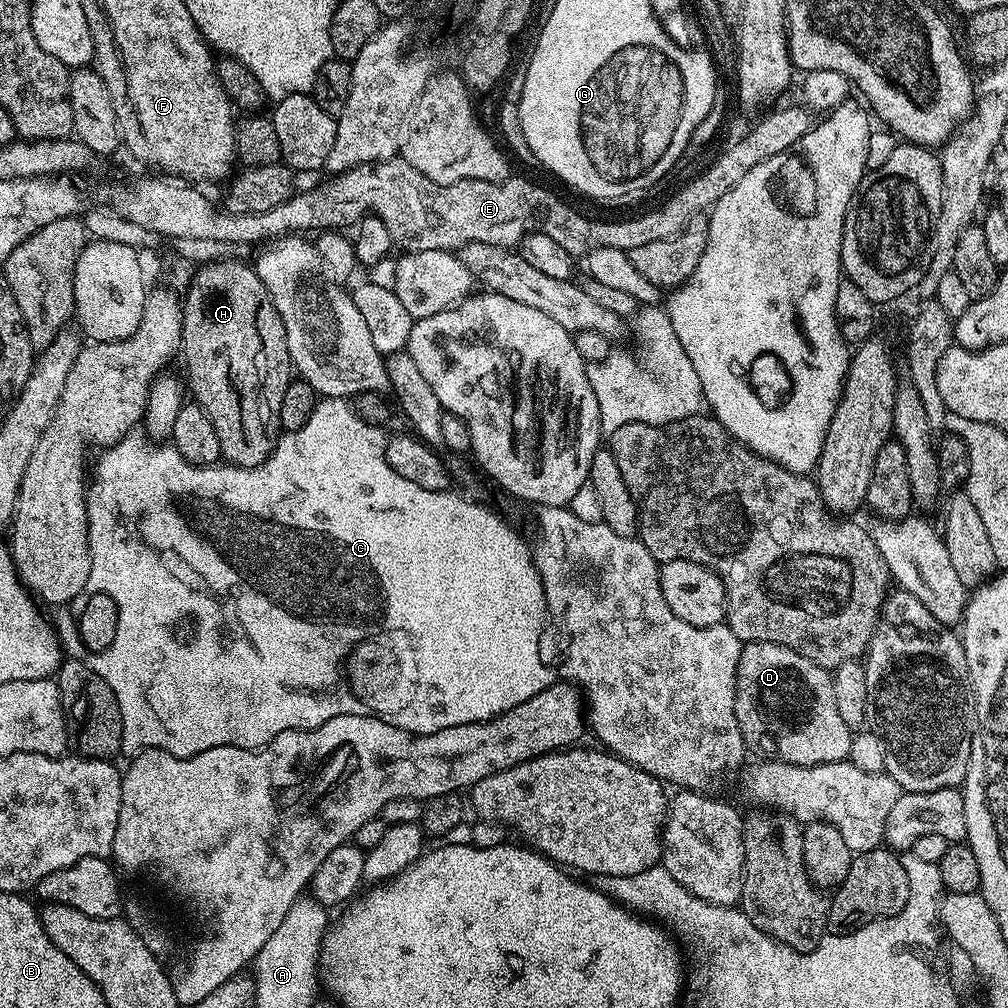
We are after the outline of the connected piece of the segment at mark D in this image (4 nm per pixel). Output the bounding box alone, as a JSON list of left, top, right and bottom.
[736,640,854,766]

